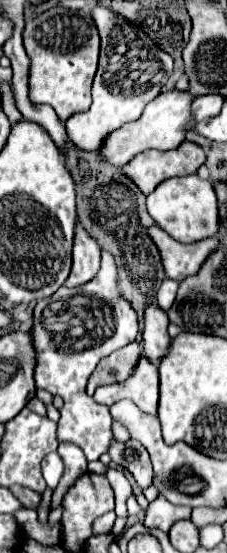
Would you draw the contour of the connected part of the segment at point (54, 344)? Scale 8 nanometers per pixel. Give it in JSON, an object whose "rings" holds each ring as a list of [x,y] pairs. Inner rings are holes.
{"rings":[[[103,252],[101,270],[91,282],[79,288],[61,286],[53,296],[39,300],[33,310],[31,338],[37,350],[35,386],[63,398],[57,440],[77,444],[89,462],[99,460],[99,456],[107,452],[113,434],[109,408],[87,396],[87,380],[101,358],[133,342],[137,332],[137,314],[117,288],[117,266],[109,252]]]}

